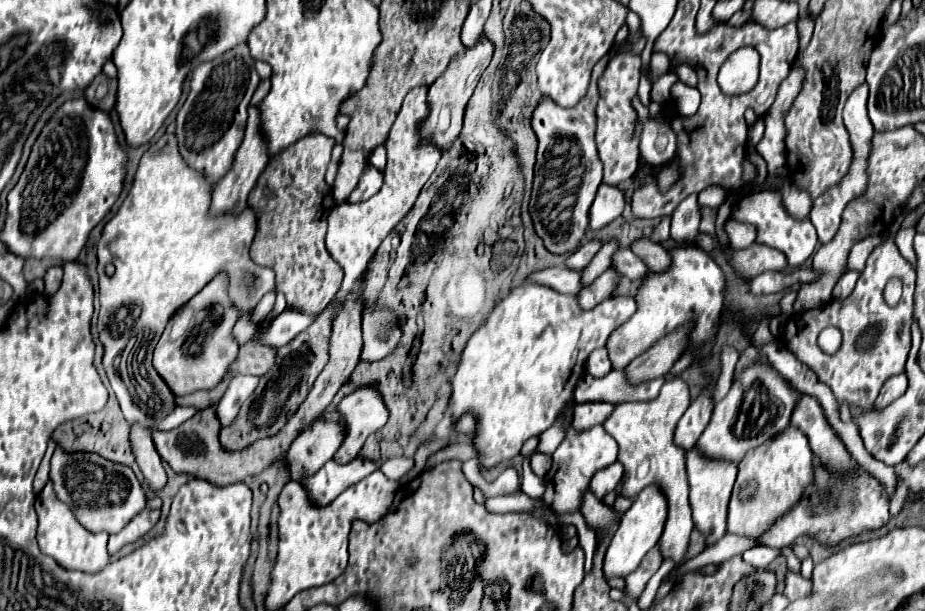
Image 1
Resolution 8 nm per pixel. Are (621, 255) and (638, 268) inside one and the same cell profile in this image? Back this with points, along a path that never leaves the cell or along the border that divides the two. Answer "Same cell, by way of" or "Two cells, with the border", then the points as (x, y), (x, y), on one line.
Same cell, by way of (621, 266)

